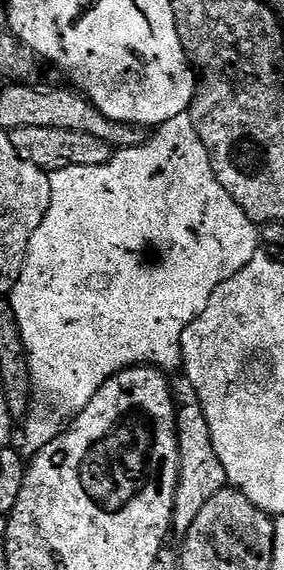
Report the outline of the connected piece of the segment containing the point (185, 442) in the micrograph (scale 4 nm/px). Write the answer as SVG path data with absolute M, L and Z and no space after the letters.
M184 376L175 377L172 382L174 405L178 407L178 455L180 456L180 472L174 497L174 523L172 530L181 536L192 528L196 516L216 492L227 489L224 464L220 464L220 456L216 456L216 448L212 448L212 432L208 432L208 420L202 411L200 396L196 396L196 388L192 388L192 380Z

